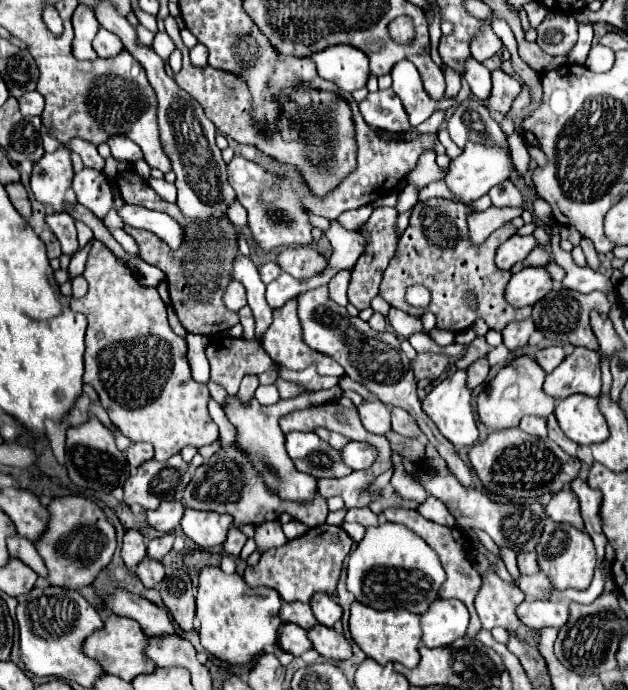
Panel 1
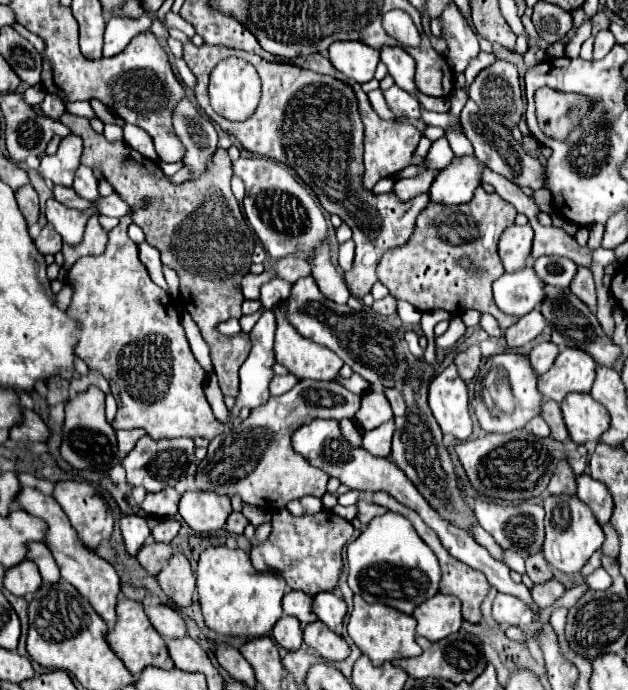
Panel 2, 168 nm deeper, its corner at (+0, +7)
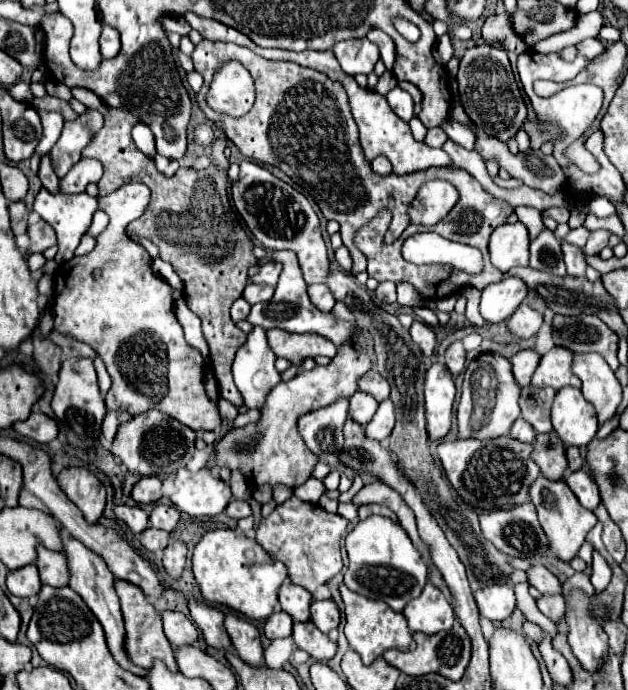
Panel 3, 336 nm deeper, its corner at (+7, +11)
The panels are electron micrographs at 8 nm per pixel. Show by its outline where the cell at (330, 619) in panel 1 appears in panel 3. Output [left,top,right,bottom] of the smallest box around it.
[311,599,339,635]

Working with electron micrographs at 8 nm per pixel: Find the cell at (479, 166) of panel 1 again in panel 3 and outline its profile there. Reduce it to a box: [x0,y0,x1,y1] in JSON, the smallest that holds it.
[409,179,459,227]

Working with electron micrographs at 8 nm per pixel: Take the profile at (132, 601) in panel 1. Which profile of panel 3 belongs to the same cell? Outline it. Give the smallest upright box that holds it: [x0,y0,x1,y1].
[161,611,199,647]

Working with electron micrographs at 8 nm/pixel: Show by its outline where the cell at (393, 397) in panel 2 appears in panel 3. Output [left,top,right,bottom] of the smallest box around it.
[357,369,389,401]

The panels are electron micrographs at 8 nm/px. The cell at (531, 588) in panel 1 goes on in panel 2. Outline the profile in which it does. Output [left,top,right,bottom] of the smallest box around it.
[530,579,564,609]

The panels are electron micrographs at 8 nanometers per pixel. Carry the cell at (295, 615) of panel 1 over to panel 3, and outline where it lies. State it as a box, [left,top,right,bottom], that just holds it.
[279,581,313,621]

